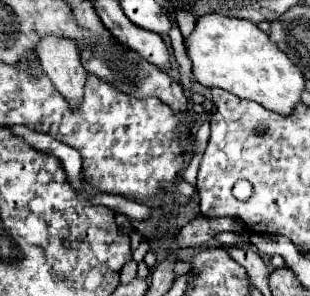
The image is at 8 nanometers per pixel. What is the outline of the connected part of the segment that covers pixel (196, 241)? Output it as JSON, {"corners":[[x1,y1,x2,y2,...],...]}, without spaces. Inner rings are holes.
{"corners":[[207,217,191,219,179,231,179,247,201,247,201,245,205,245,213,237,209,231,211,231,211,221]]}

